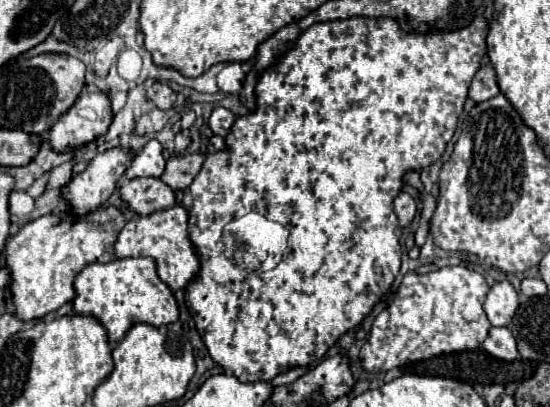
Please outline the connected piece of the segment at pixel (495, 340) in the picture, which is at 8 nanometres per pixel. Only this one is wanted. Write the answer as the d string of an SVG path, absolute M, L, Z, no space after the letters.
M491 328L485 342L483 342L483 348L491 356L495 356L503 362L513 362L519 358L515 338L511 336L511 332L507 328Z

